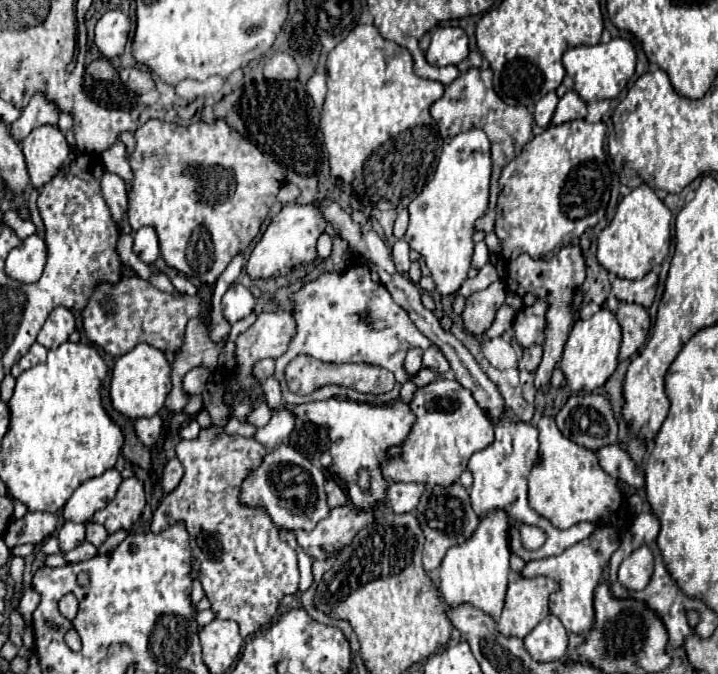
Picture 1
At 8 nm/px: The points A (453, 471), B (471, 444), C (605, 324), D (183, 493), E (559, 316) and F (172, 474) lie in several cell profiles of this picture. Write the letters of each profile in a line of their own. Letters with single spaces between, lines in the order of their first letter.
A B
C
D
E
F

